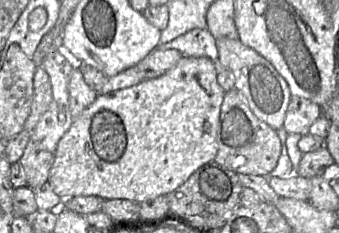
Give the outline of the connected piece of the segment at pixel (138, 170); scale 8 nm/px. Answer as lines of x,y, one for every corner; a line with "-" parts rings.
183,56
164,75
139,84
98,95
60,139
48,182
63,199
96,196
104,200
127,199
136,203
167,195
181,186
198,168
213,161
225,91
217,82
218,65
207,57

